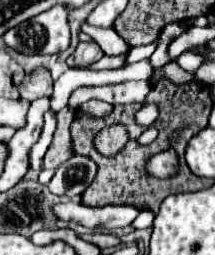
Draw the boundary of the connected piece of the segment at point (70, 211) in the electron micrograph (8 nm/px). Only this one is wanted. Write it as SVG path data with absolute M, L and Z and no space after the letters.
M63 203L53 209L57 217L67 221L77 221L85 227L99 227L99 229L115 229L115 227L127 227L135 221L139 215L139 209L135 205L103 205L103 207L89 207L89 205L77 205L77 203Z

